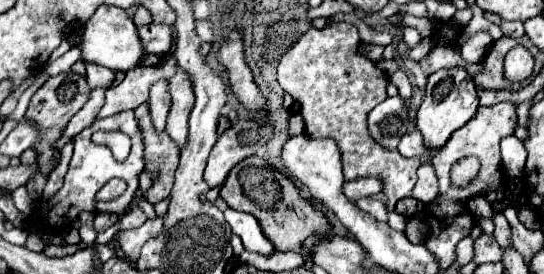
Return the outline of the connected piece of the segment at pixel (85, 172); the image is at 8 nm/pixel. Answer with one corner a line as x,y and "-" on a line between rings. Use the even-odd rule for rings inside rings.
119,112
115,116
109,116
109,118
103,118
103,120
95,120
89,128
85,128
83,132
77,134
75,138
75,152
73,152
73,158
69,162
69,170
63,178
63,186
51,196
47,198
45,202
41,200
39,204
39,210
37,210
37,216
49,224
49,228
55,228
55,230
65,230
69,226
71,220
77,220
81,212
95,212
95,214
117,214
117,216
123,216
133,200
135,200
135,192
139,188
139,174
145,170
145,158
143,158
143,132
141,132
141,126
135,118
133,112
-
125,124
125,132
127,136
131,138
133,146
131,146
131,154
127,156
125,162
117,162
111,154
111,150
103,144
93,144
91,142
91,134
95,130
123,130
121,126
-
111,178
123,178
127,182
127,190
111,200
111,202
97,202
95,200
95,194
101,186
105,186

